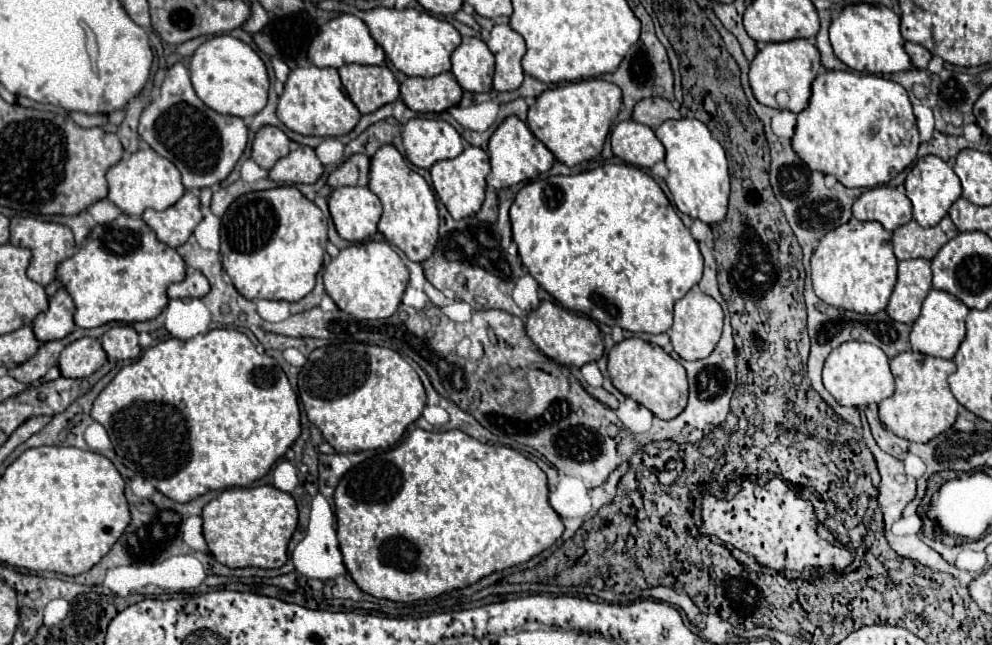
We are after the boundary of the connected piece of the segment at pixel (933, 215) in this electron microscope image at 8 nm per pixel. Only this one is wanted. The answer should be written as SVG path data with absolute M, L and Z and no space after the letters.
M925 156L917 160L917 164L909 170L907 180L905 180L905 190L907 190L905 192L907 198L913 202L913 218L923 228L929 228L929 226L939 224L941 218L947 216L951 204L961 196L961 182L945 160L937 156Z

